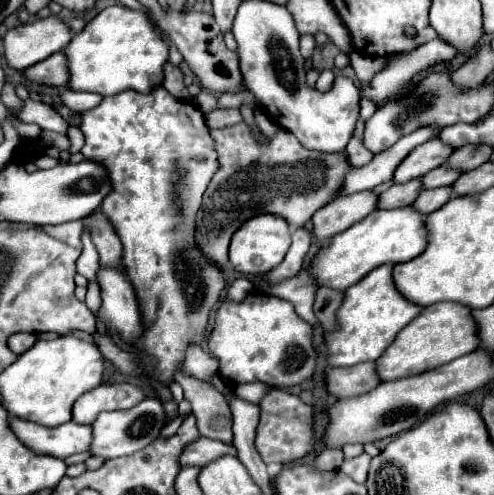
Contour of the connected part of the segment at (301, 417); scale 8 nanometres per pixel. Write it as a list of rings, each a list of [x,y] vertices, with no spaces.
[[[271,388],[261,400],[261,420],[255,432],[255,448],[261,454],[265,464],[271,462],[293,462],[303,458],[307,452],[313,450],[313,408],[309,404],[303,404],[297,396],[281,390],[281,388]]]

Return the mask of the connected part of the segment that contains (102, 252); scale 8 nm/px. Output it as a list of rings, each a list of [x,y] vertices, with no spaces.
[[[95,210],[91,216],[83,218],[83,224],[91,234],[91,240],[99,252],[101,264],[123,268],[121,266],[121,240],[115,234],[111,222],[105,218],[105,214]]]

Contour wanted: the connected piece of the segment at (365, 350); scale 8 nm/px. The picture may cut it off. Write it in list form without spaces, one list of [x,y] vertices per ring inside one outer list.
[[[391,264],[379,266],[371,270],[361,282],[353,284],[345,290],[345,298],[337,310],[337,328],[331,332],[323,332],[327,346],[327,362],[329,366],[355,366],[361,362],[377,360],[385,348],[395,340],[397,332],[413,320],[421,308],[407,302],[393,286]]]

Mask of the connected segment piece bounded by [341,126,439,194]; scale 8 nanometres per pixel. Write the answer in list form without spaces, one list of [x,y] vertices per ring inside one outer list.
[[[431,126],[431,128],[421,128],[415,130],[413,134],[403,136],[395,146],[391,146],[389,150],[383,150],[381,154],[377,154],[367,166],[351,170],[347,174],[345,186],[341,190],[341,194],[355,194],[355,192],[363,192],[363,190],[371,190],[377,184],[389,182],[393,176],[393,170],[397,168],[397,164],[419,144],[427,142],[429,138],[433,138],[439,132],[439,128]]]

